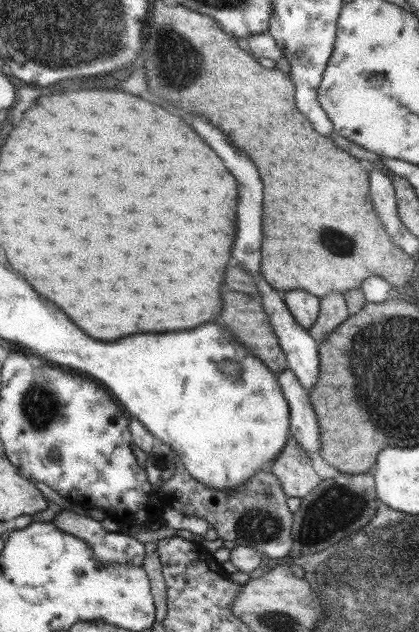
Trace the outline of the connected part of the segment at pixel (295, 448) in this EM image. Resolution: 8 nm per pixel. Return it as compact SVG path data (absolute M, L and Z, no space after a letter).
M292 436L288 438L282 454L267 469L281 481L288 498L306 497L321 480L314 470L310 455Z

